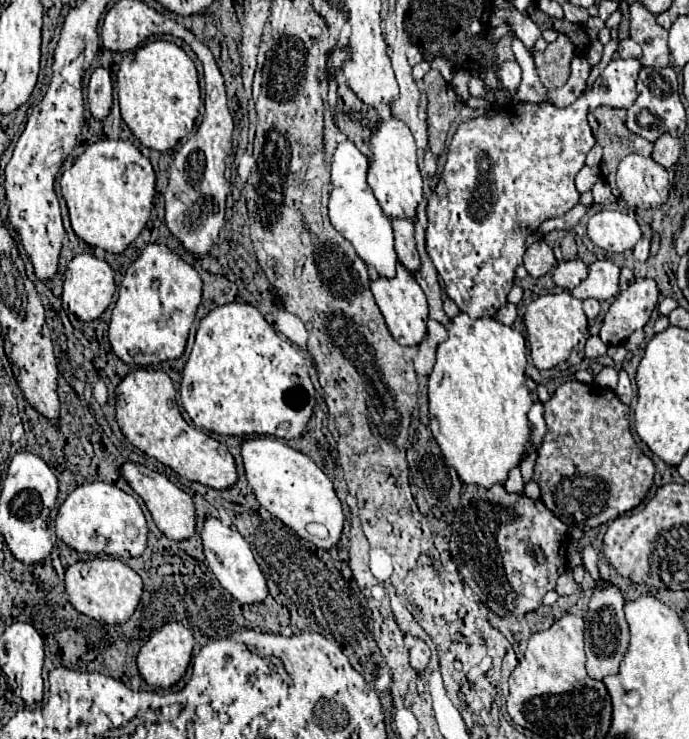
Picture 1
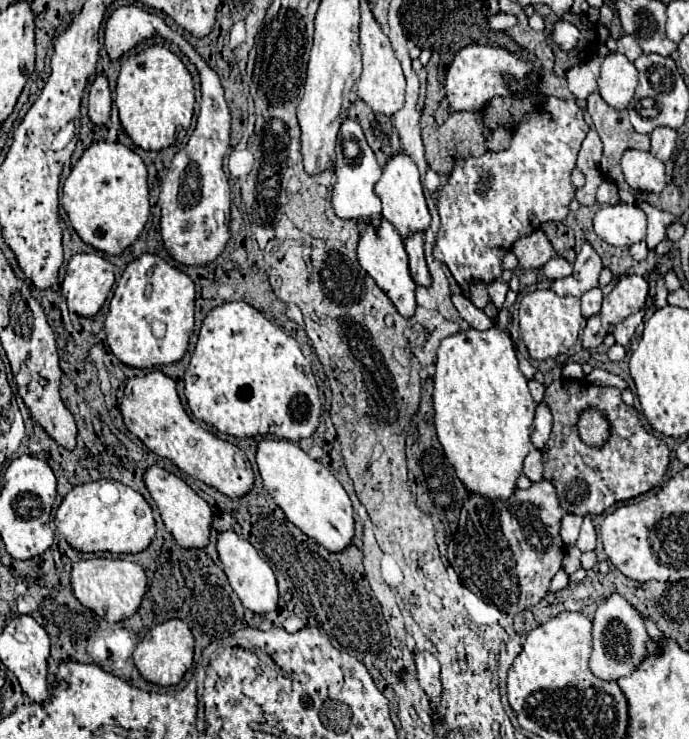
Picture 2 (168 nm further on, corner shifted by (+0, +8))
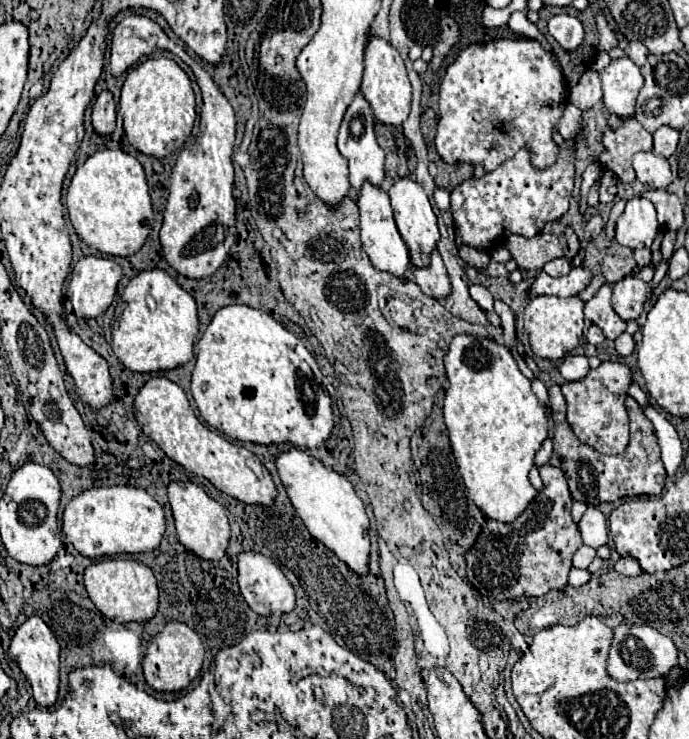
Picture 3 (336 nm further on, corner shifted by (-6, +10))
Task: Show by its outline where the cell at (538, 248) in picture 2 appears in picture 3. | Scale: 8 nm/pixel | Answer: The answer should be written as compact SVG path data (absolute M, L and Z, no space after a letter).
M517 234L507 236L505 248L511 252L511 258L517 262L519 270L541 270L549 260L561 258L563 250L553 234L537 234L533 238L523 238Z

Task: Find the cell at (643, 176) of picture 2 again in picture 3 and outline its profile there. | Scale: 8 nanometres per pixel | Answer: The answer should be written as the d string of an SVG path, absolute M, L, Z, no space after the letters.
M637 152L633 156L633 168L637 180L649 188L667 188L673 180L669 162L661 156L655 156L653 152Z

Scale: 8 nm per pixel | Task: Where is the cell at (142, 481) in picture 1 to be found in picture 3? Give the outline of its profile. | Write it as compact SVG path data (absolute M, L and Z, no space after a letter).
M171 482L169 484L169 502L175 518L175 528L179 542L191 550L193 554L201 556L203 560L221 560L229 548L231 528L225 510L219 502L215 502L211 496L207 496L199 486L187 482Z

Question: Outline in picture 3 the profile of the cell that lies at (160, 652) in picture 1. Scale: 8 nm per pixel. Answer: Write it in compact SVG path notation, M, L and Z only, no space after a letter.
M169 622L165 624L165 628L151 640L147 654L143 658L143 674L147 684L153 690L159 692L179 692L183 688L187 688L197 674L201 672L203 666L203 658L205 658L205 648L199 640L199 636L181 622Z

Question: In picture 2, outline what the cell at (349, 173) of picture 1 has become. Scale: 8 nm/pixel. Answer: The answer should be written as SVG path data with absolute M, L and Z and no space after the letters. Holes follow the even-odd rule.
M345 120L341 130L339 130L339 136L337 136L337 148L335 148L335 184L333 184L333 196L331 196L331 204L333 204L333 210L339 218L343 220L353 220L357 224L363 224L363 226L373 226L373 228L379 228L379 220L381 220L381 202L379 198L373 194L373 184L377 182L377 178L381 176L381 166L377 164L375 160L375 154L373 150L369 148L363 132L361 132L361 126L353 120ZM347 140L355 140L359 144L359 156L357 158L349 158L345 156L345 148L343 144Z

